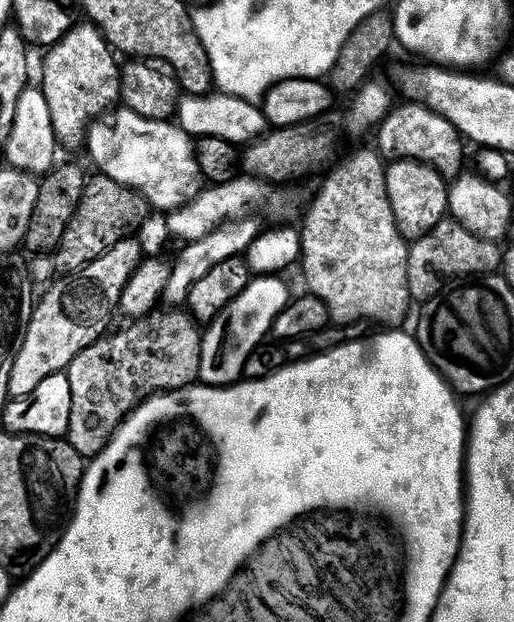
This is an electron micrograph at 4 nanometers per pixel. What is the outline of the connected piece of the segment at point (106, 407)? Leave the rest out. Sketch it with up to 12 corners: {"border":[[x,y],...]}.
{"border":[[89,359],[65,372],[65,438],[87,461],[141,402],[135,367]]}

